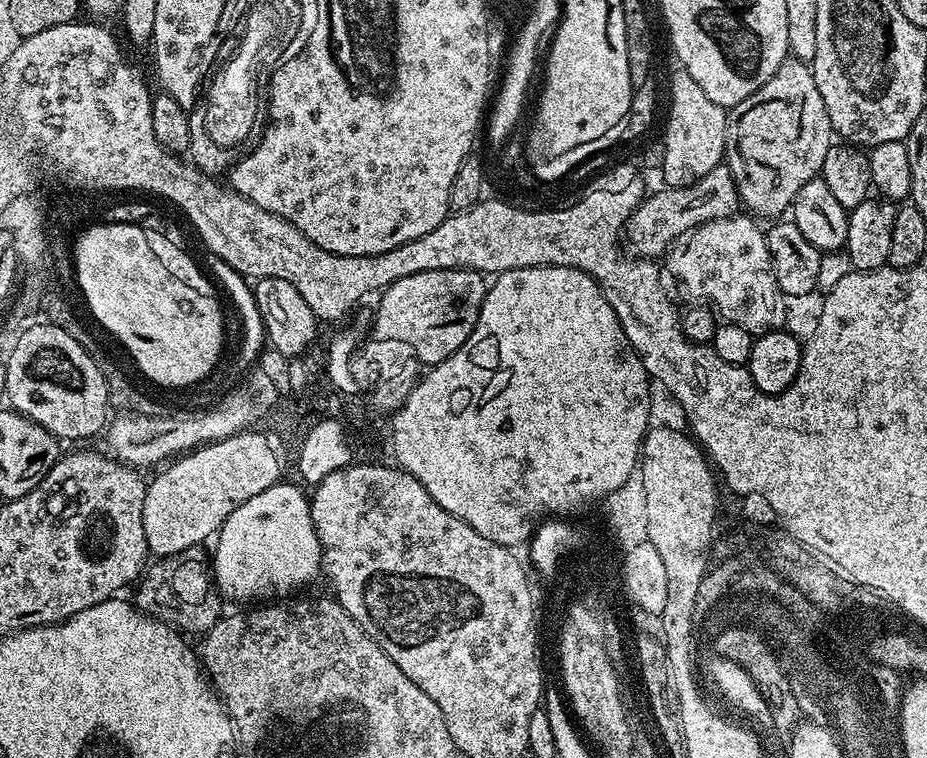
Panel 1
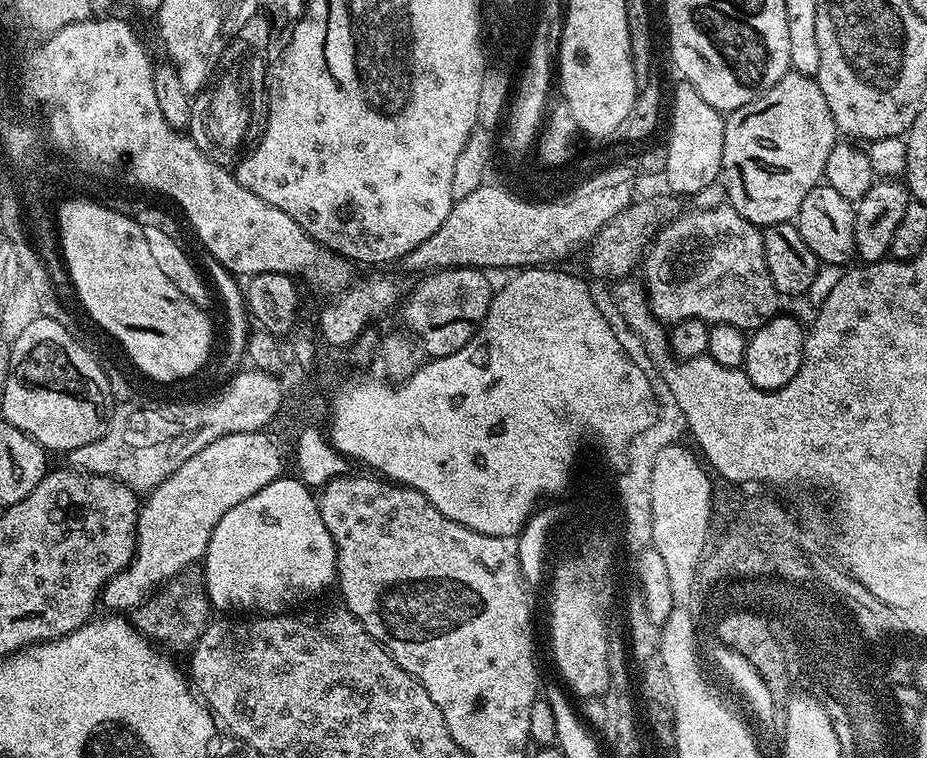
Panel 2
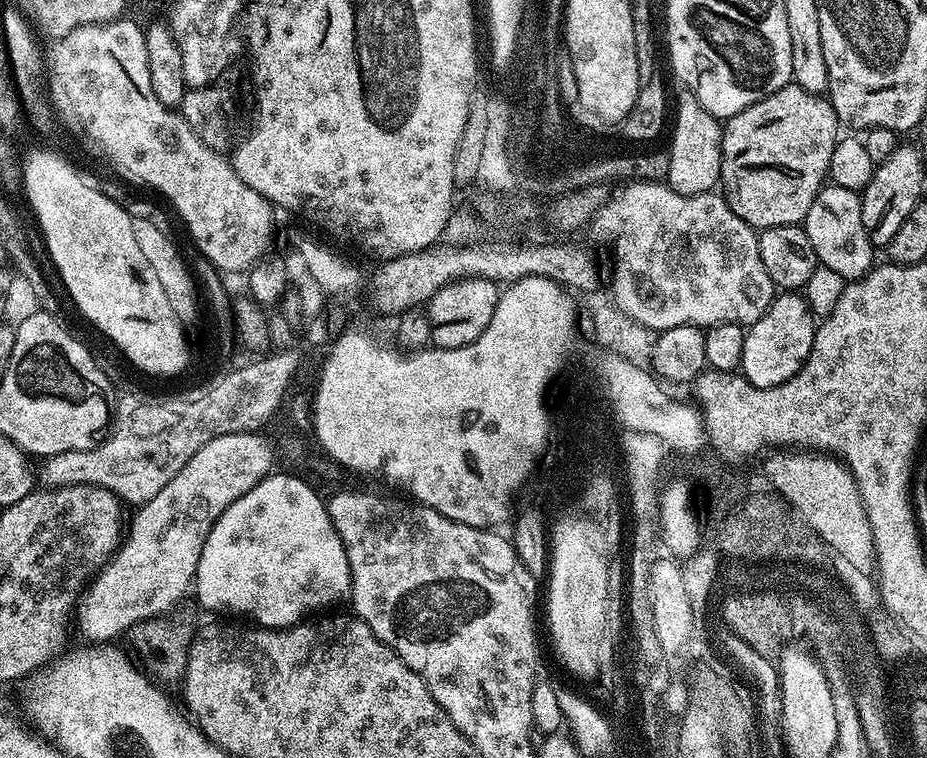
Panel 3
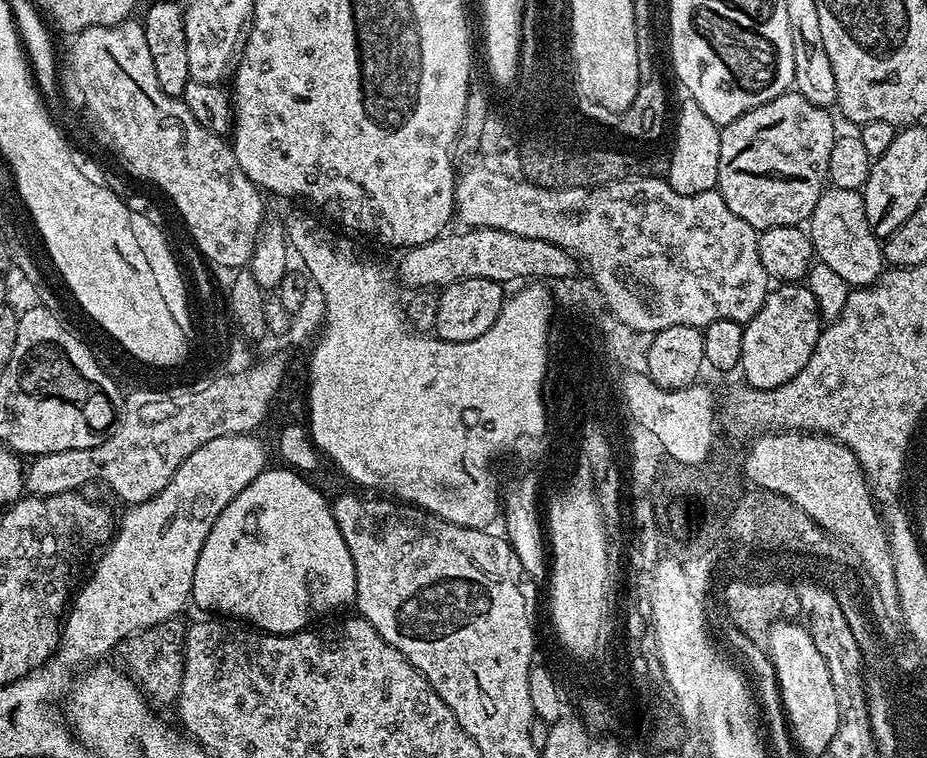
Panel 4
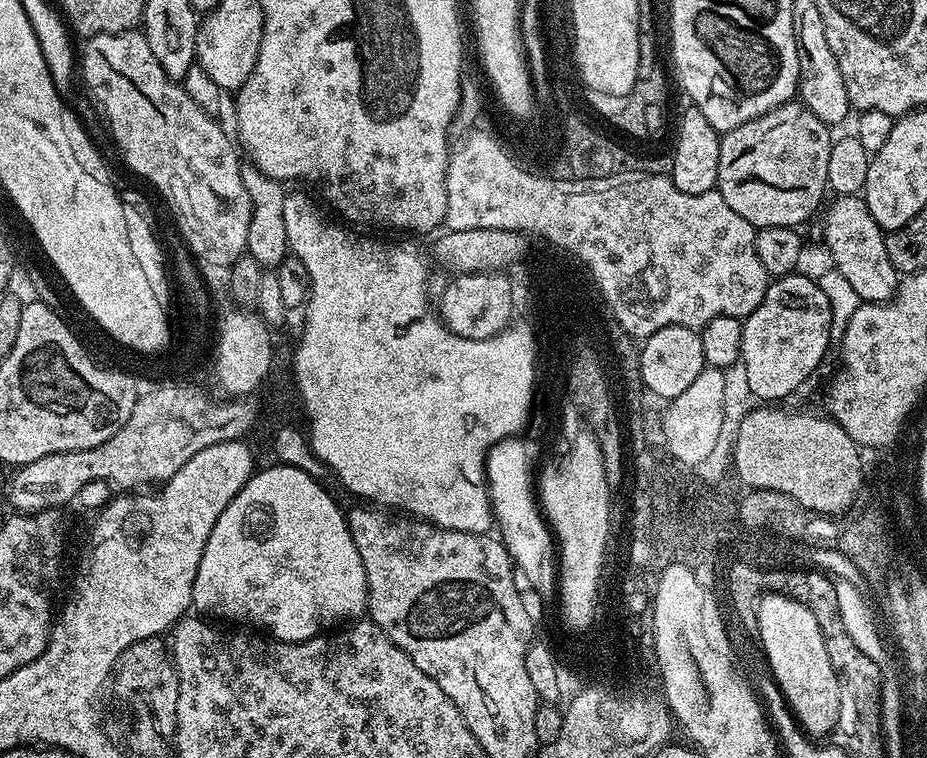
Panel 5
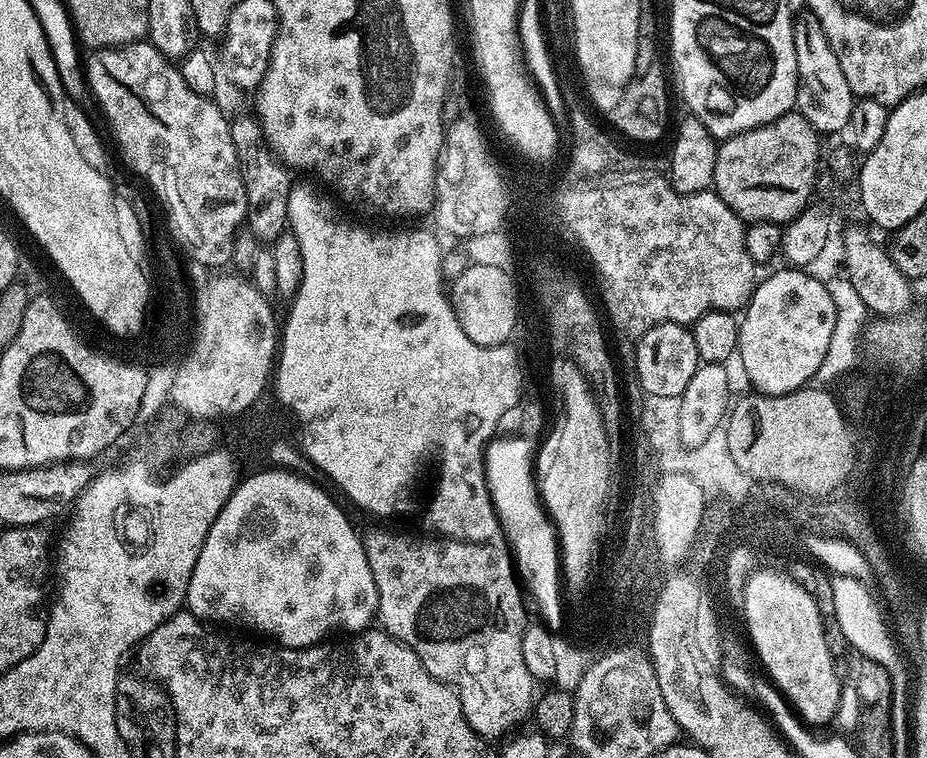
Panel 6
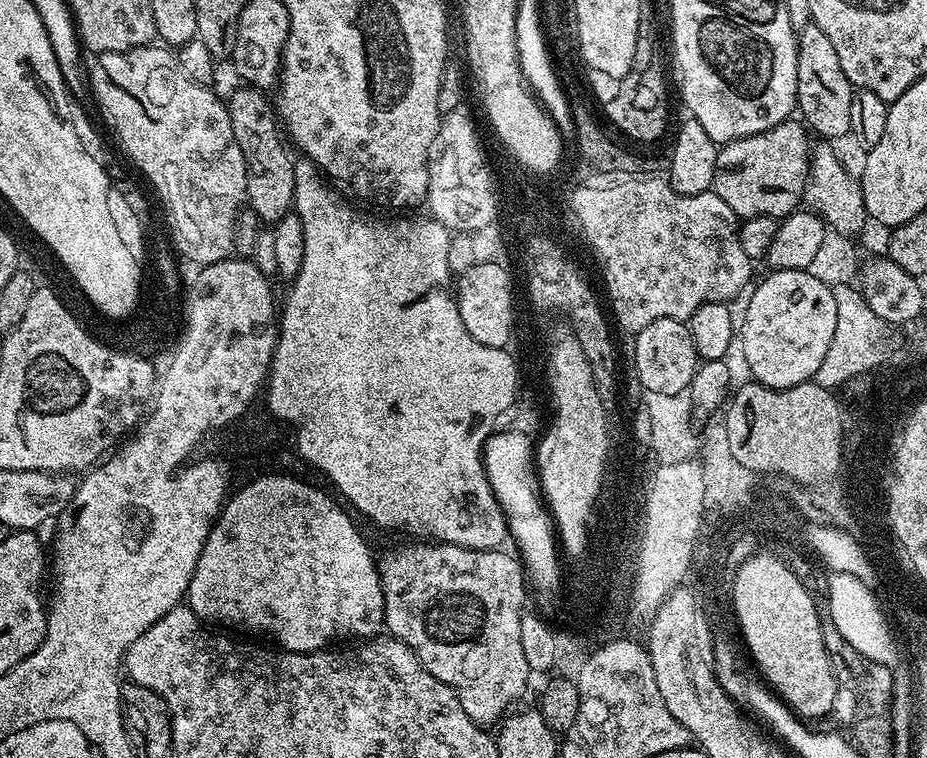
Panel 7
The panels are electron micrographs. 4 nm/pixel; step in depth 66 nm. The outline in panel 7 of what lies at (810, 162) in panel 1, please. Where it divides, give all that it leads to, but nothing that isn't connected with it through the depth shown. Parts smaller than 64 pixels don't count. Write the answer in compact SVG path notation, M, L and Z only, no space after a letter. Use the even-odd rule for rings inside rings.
M789 118L765 132L730 141L717 151L711 191L722 198L738 218L788 217L801 207L808 188L808 136L809 129L799 119Z

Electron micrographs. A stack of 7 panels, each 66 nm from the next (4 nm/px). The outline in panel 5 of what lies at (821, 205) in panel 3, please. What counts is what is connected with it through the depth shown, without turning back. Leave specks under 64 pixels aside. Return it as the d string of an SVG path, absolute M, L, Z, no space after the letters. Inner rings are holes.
M839 195L824 218L824 242L834 266L865 303L884 303L891 300L900 276L889 260L885 248L885 233L869 212L863 197Z

